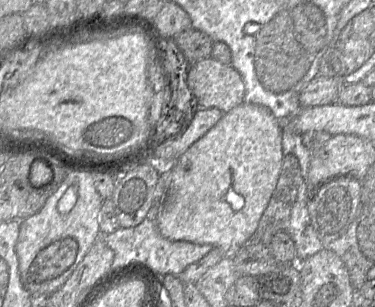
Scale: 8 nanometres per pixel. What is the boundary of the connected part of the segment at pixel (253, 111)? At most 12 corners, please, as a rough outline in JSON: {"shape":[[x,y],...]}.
{"shape":[[244,102],[171,163],[155,219],[232,255],[281,173],[282,122]]}

